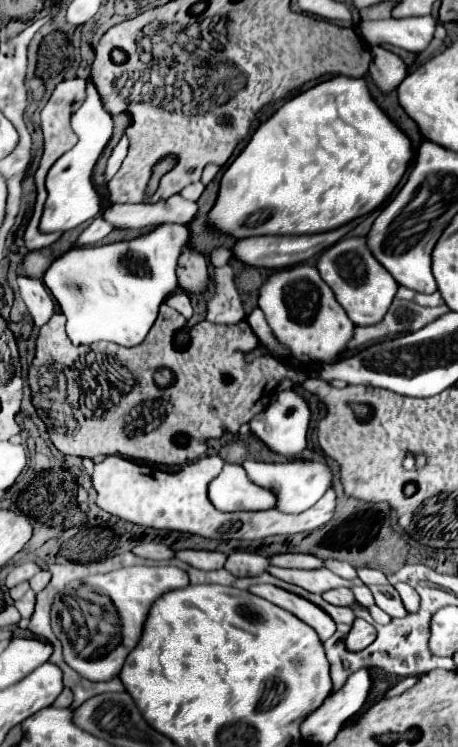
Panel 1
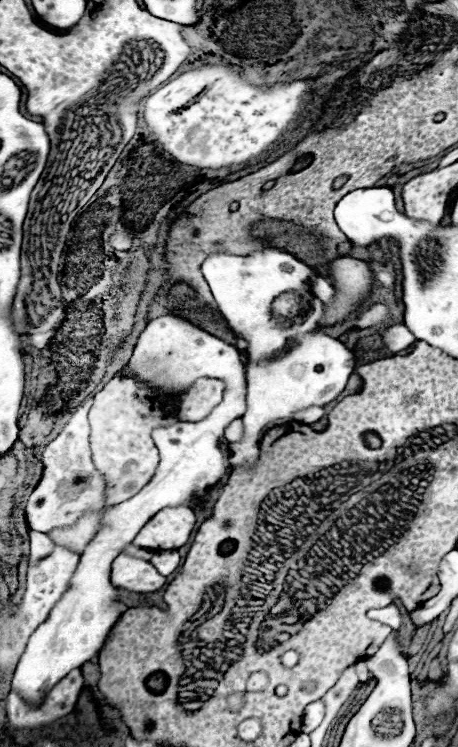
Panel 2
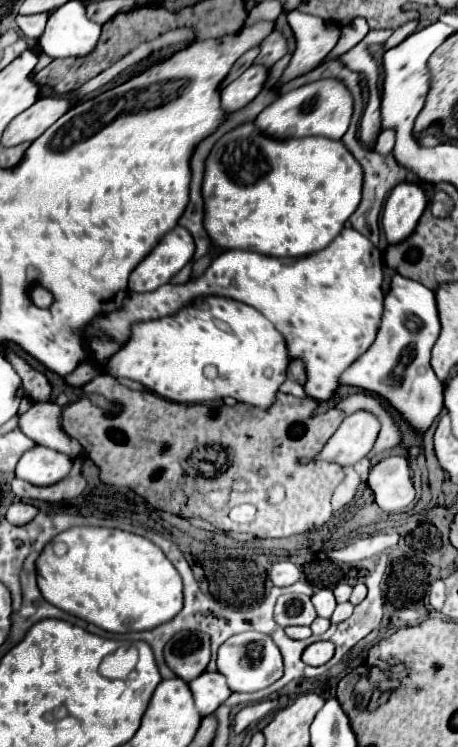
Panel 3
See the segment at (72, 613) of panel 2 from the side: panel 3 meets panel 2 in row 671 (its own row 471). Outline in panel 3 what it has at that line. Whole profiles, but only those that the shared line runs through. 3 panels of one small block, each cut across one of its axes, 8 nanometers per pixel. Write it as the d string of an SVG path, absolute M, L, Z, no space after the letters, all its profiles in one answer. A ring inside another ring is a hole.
M34 446L20 458L16 476L34 486L50 486L64 480L72 472L72 466L74 462L70 456L46 446Z

